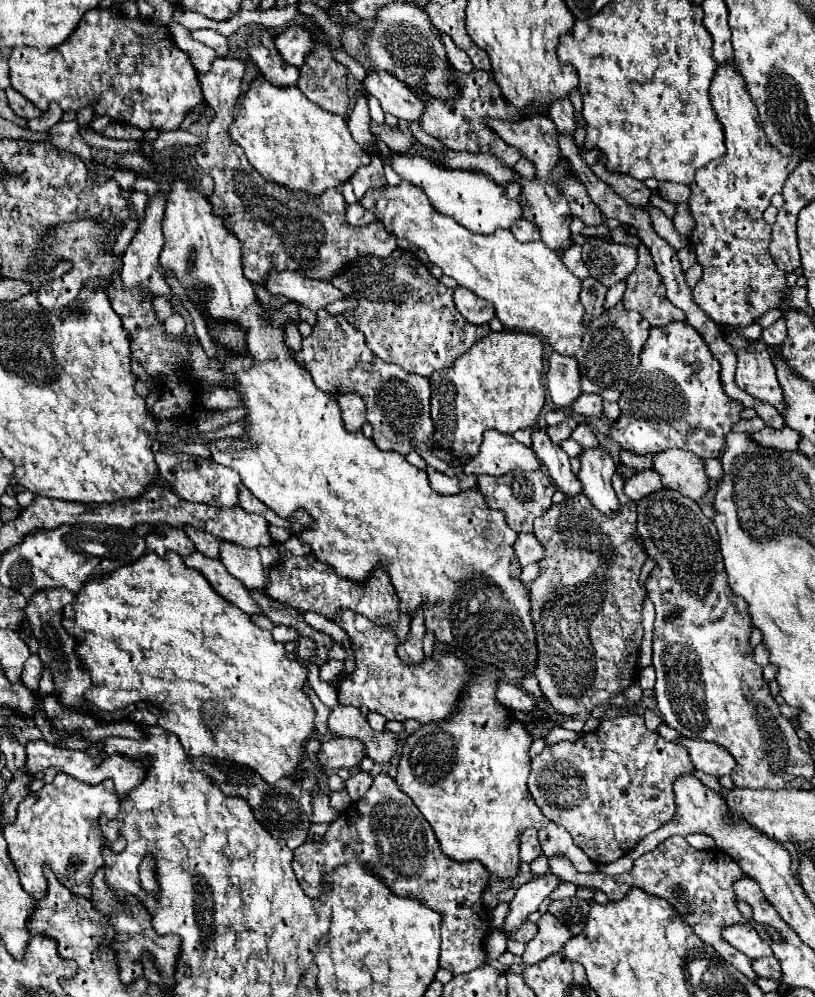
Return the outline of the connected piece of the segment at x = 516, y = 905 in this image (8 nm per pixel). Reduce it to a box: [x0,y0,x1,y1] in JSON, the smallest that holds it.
[504,871,560,935]

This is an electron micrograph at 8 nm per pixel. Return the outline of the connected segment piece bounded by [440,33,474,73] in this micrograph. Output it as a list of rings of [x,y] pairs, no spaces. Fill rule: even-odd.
[[[440,33],[440,39],[444,41],[444,49],[446,49],[446,53],[448,53],[448,61],[450,61],[450,65],[452,65],[452,67],[456,67],[458,71],[470,73],[474,67],[472,67],[472,63],[470,63],[470,59],[468,59],[468,55],[466,55],[460,47],[456,47],[456,43],[454,43],[452,39],[444,37],[444,33]]]

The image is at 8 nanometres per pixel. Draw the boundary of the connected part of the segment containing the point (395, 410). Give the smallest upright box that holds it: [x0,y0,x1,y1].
[296,309,434,455]

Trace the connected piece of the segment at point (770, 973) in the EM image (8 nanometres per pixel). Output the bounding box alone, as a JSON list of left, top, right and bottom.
[752,957,782,981]

